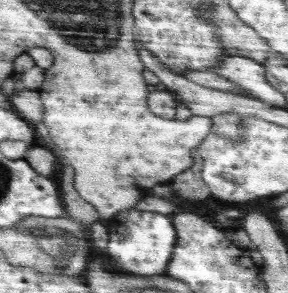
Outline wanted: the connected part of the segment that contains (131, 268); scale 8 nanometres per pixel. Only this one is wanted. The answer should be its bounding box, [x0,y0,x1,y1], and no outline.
[105,207,179,277]

